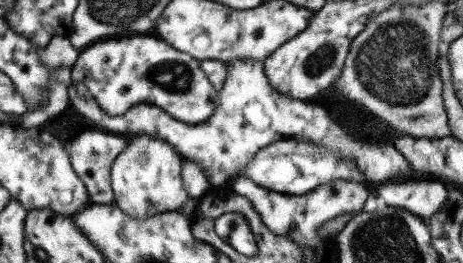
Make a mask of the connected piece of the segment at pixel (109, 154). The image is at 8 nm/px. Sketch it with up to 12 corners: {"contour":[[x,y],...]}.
{"contour":[[82,130],[68,144],[92,203],[115,202],[112,164],[130,141]]}

